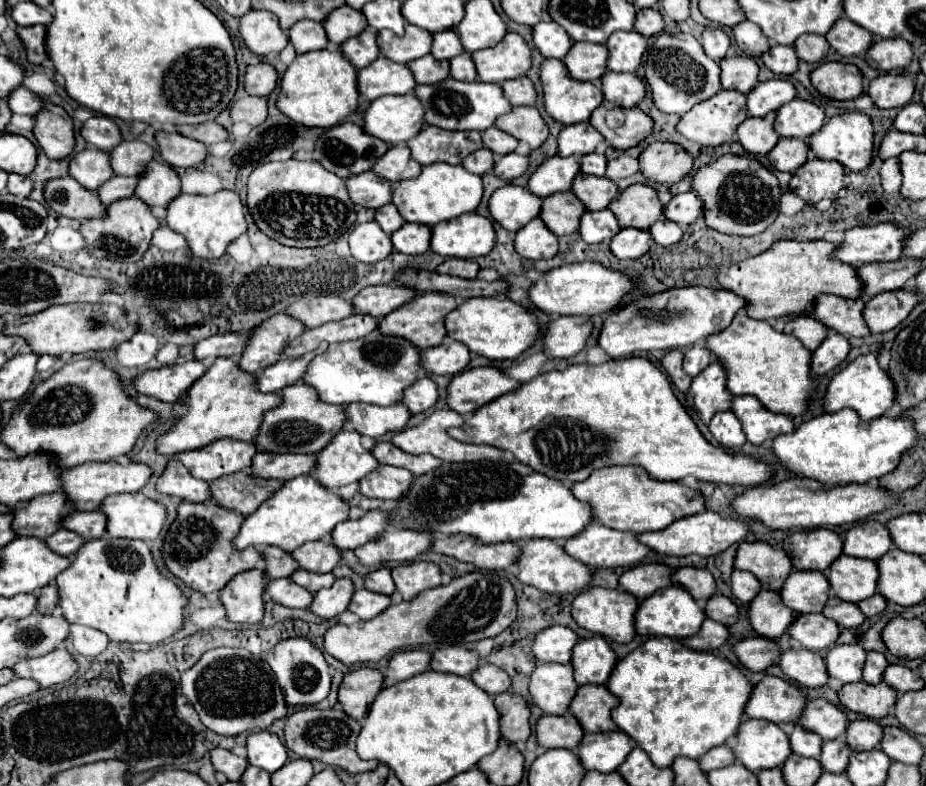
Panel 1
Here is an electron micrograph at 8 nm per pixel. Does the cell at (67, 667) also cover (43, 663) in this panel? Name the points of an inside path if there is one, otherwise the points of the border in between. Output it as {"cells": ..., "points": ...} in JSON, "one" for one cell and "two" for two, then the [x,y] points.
{"cells":"one","points":[[55,674]]}

